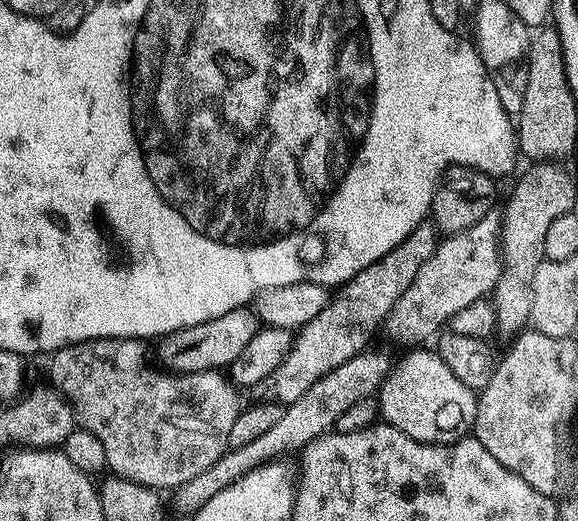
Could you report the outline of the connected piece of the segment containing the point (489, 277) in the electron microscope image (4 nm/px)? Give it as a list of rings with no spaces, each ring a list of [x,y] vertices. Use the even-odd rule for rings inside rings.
[[[492,210],[476,221],[472,229],[445,236],[439,242],[432,257],[420,265],[420,273],[416,273],[412,285],[404,289],[404,297],[392,305],[384,324],[384,335],[386,331],[392,342],[403,343],[406,349],[425,344],[422,343],[425,339],[433,340],[460,309],[493,292],[501,271],[500,215],[497,210]]]

